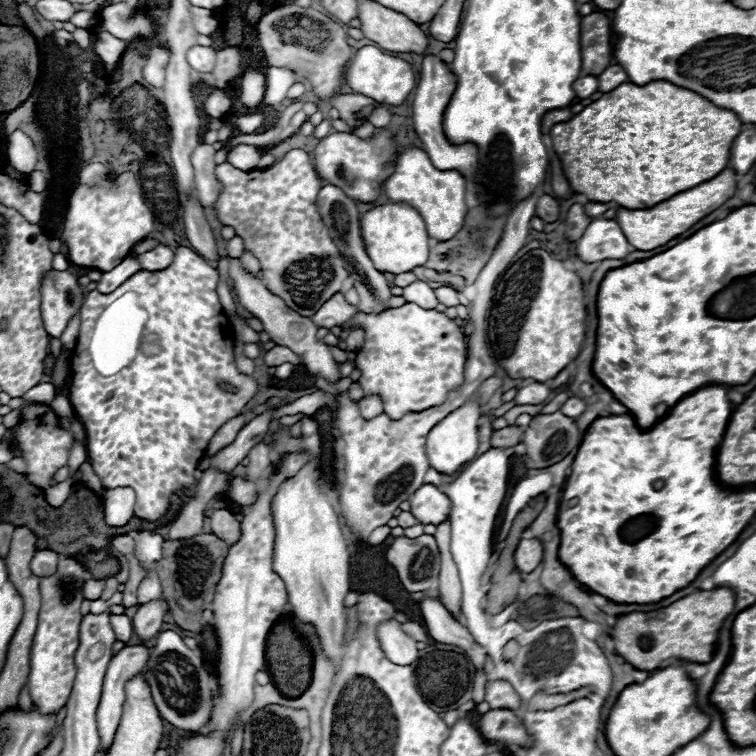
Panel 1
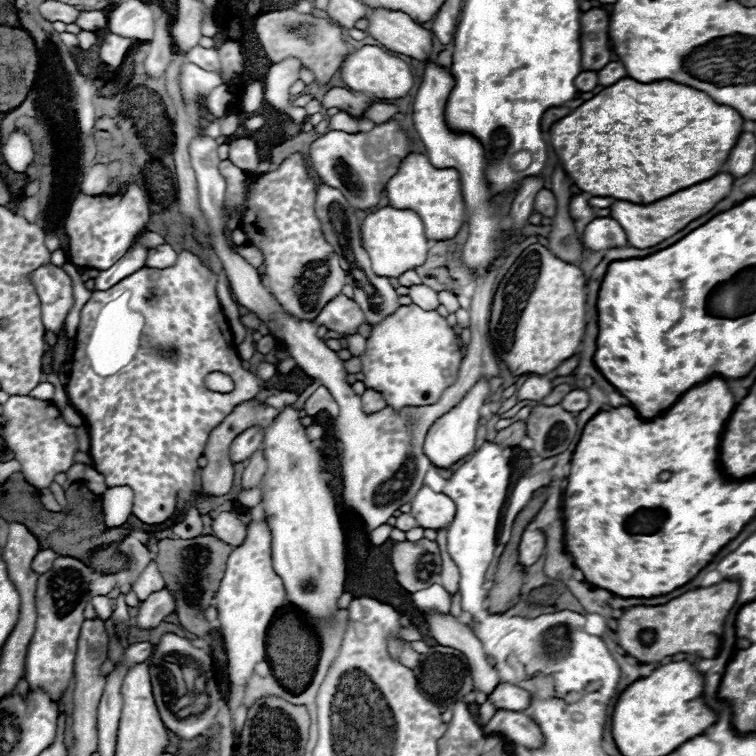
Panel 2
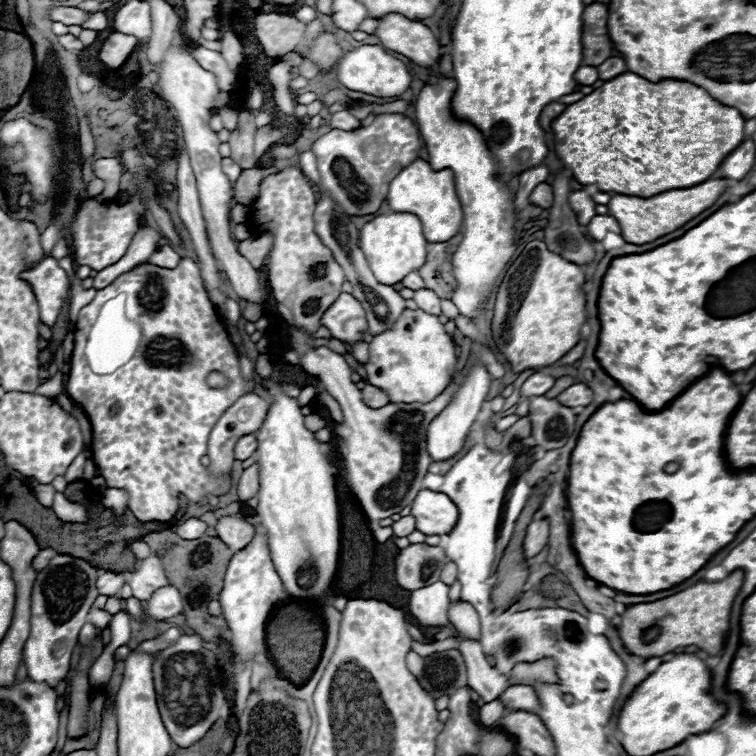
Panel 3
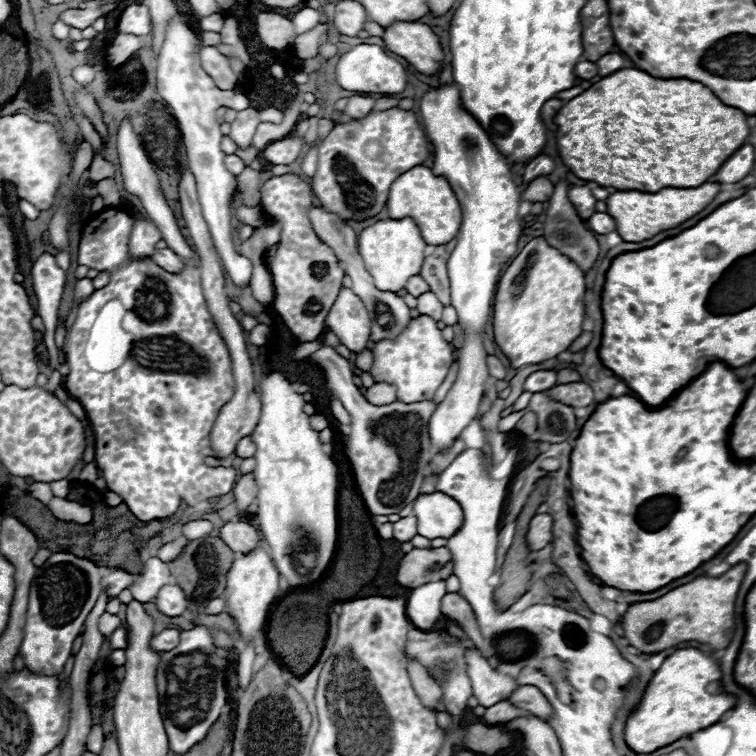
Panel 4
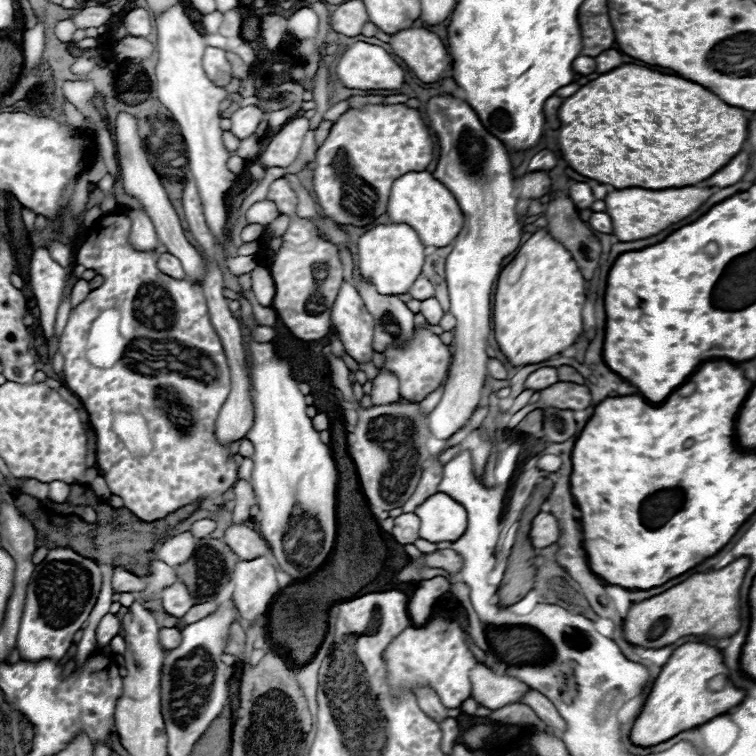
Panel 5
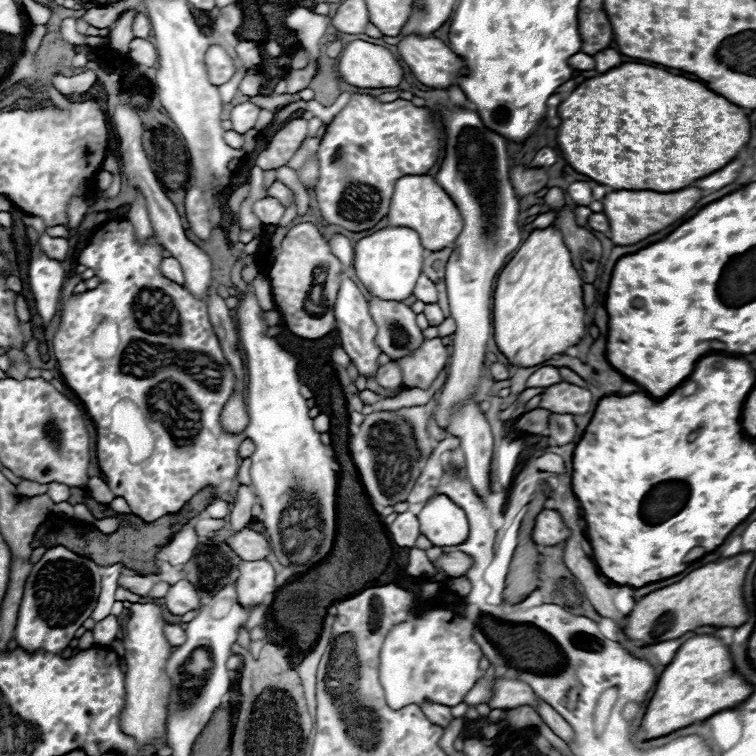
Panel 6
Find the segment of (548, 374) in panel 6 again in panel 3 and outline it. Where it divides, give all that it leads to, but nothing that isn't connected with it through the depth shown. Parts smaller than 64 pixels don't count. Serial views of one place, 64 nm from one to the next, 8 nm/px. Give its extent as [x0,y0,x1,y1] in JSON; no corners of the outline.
[520,374,554,396]

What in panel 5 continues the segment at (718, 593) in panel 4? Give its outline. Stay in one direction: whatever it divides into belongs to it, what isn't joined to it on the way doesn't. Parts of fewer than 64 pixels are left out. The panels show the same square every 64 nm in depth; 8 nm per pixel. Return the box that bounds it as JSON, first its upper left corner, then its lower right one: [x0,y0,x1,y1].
[624,556,750,648]

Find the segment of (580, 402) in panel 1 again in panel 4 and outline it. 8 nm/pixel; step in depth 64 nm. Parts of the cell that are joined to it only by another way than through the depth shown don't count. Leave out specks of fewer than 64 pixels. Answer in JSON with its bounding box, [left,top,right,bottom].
[546,382,592,408]

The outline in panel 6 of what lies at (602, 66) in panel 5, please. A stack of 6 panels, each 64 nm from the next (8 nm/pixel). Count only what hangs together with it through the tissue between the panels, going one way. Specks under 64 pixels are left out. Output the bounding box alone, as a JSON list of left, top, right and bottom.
[594,48,622,74]

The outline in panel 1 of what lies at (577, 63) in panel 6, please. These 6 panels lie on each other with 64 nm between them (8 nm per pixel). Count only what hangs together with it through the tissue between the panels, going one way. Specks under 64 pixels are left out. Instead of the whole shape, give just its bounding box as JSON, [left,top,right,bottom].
[574,76,598,98]

